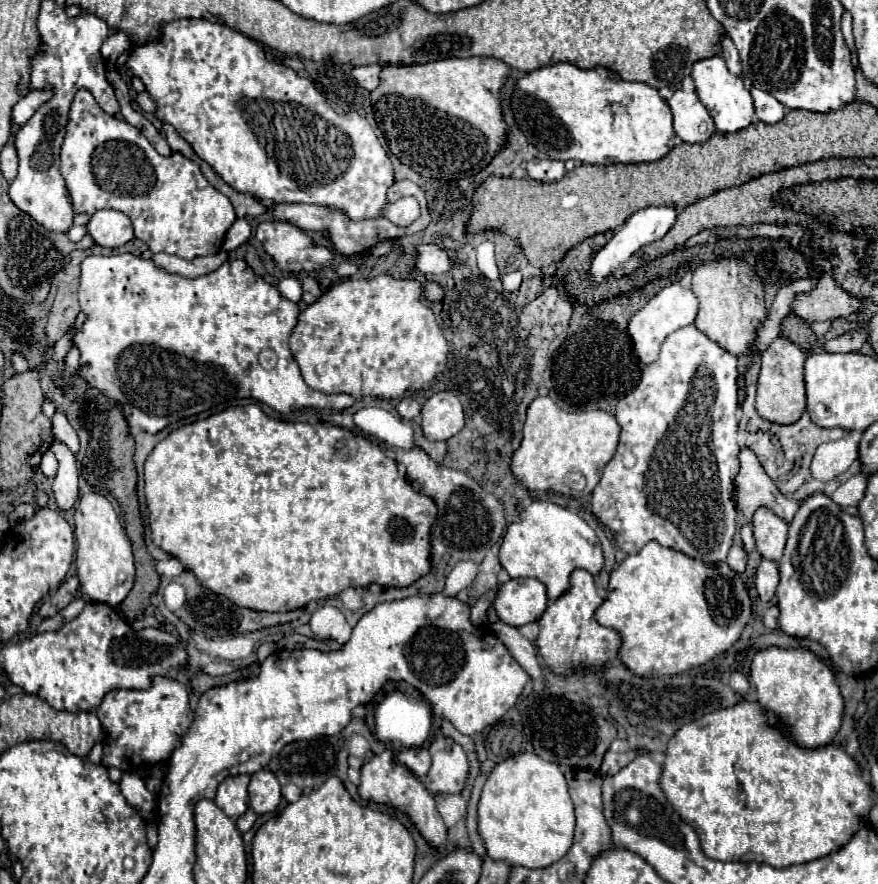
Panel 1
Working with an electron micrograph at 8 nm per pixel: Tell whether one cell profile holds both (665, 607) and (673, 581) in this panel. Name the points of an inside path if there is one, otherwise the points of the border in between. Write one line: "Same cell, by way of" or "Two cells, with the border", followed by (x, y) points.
Same cell, by way of (669, 594)

